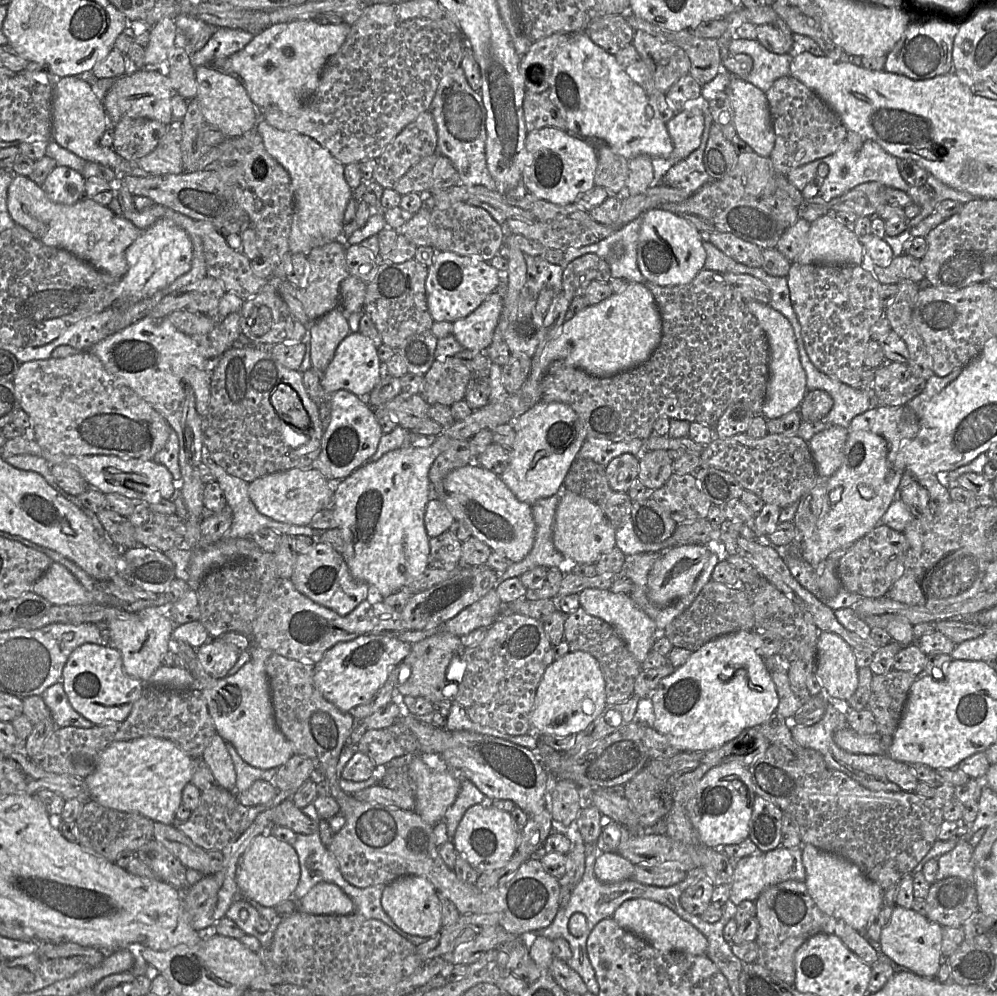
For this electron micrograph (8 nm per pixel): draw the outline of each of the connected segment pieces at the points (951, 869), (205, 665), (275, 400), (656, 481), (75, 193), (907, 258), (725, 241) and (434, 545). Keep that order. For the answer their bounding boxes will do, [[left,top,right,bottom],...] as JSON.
[[936,840,974,883],[196,638,240,678],[270,383,311,429],[638,450,673,490],[41,165,85,205],[872,253,925,284],[709,232,762,267],[428,532,461,570]]

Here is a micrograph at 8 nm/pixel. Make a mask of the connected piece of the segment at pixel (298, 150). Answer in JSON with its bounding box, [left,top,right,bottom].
[257,120,352,255]

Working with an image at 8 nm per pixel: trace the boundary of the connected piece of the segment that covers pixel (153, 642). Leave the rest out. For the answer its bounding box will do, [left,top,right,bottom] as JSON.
[108,607,174,682]

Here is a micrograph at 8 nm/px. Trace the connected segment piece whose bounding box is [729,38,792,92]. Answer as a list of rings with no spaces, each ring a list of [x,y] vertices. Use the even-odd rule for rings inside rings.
[[[733,38],[729,44],[729,53],[744,53],[752,58],[752,70],[742,79],[763,92],[768,91],[778,78],[790,75],[792,56],[789,53],[770,52],[757,39]]]

